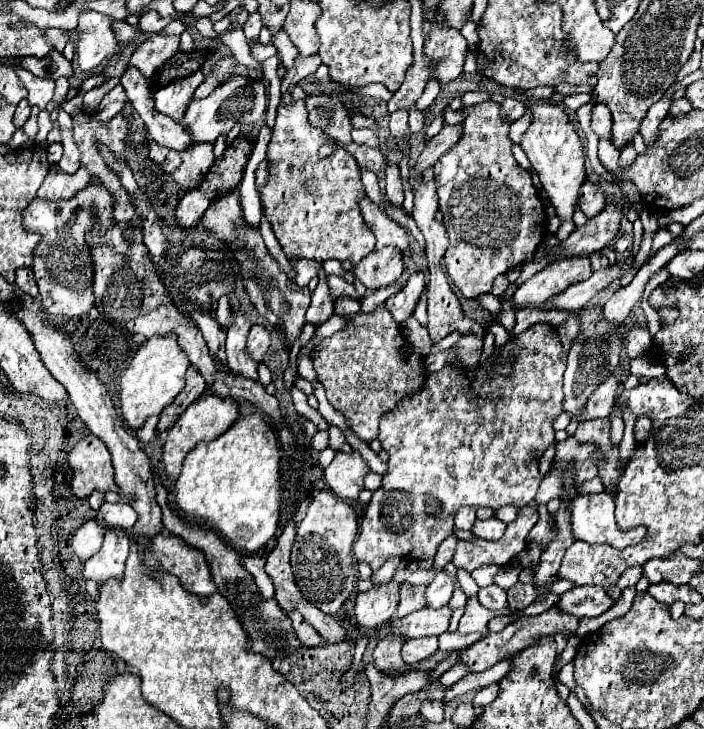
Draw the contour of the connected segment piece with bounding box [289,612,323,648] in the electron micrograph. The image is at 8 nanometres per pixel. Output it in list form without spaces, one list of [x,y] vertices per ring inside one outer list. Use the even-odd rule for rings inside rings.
[[[289,612],[289,618],[293,620],[295,634],[297,634],[297,638],[303,642],[303,646],[313,648],[313,646],[319,646],[319,644],[323,642],[321,636],[317,634],[317,630],[315,630],[311,624],[307,624],[299,612]]]

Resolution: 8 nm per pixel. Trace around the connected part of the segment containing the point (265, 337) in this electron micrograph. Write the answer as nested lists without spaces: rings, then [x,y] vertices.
[[[253,324],[251,332],[249,332],[249,338],[247,338],[249,356],[255,362],[261,362],[263,356],[265,356],[265,352],[267,352],[267,348],[269,348],[269,332],[261,324]]]

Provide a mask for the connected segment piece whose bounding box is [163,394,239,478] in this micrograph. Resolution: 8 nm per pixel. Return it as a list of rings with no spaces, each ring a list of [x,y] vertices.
[[[209,394],[205,396],[205,400],[195,400],[187,408],[187,412],[181,416],[181,420],[177,420],[177,424],[167,432],[167,442],[163,446],[163,464],[165,464],[167,474],[177,478],[181,474],[181,466],[187,452],[197,442],[209,442],[221,436],[237,418],[239,418],[239,406],[231,398],[217,398],[215,394]]]

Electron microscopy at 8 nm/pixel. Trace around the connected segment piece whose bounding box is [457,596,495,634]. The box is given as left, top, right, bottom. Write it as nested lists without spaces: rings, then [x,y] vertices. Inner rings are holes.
[[[473,596],[473,598],[469,598],[469,602],[465,606],[465,614],[463,614],[457,630],[461,634],[469,634],[469,632],[483,632],[485,634],[487,632],[487,622],[493,616],[495,614],[491,610],[483,608],[479,604],[477,596]]]

